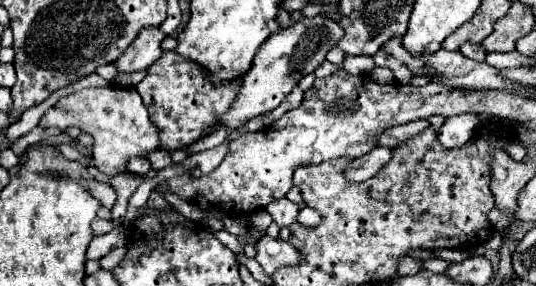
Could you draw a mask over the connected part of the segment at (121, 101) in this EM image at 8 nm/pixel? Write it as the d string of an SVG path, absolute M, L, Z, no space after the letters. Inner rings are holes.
M106 86L106 88L88 88L76 94L60 98L56 106L52 106L42 118L42 128L56 126L66 130L70 126L78 126L90 136L94 136L94 166L106 174L114 176L124 172L126 160L132 156L146 156L158 148L158 130L150 122L148 110L138 94L136 88L122 88L122 86Z

